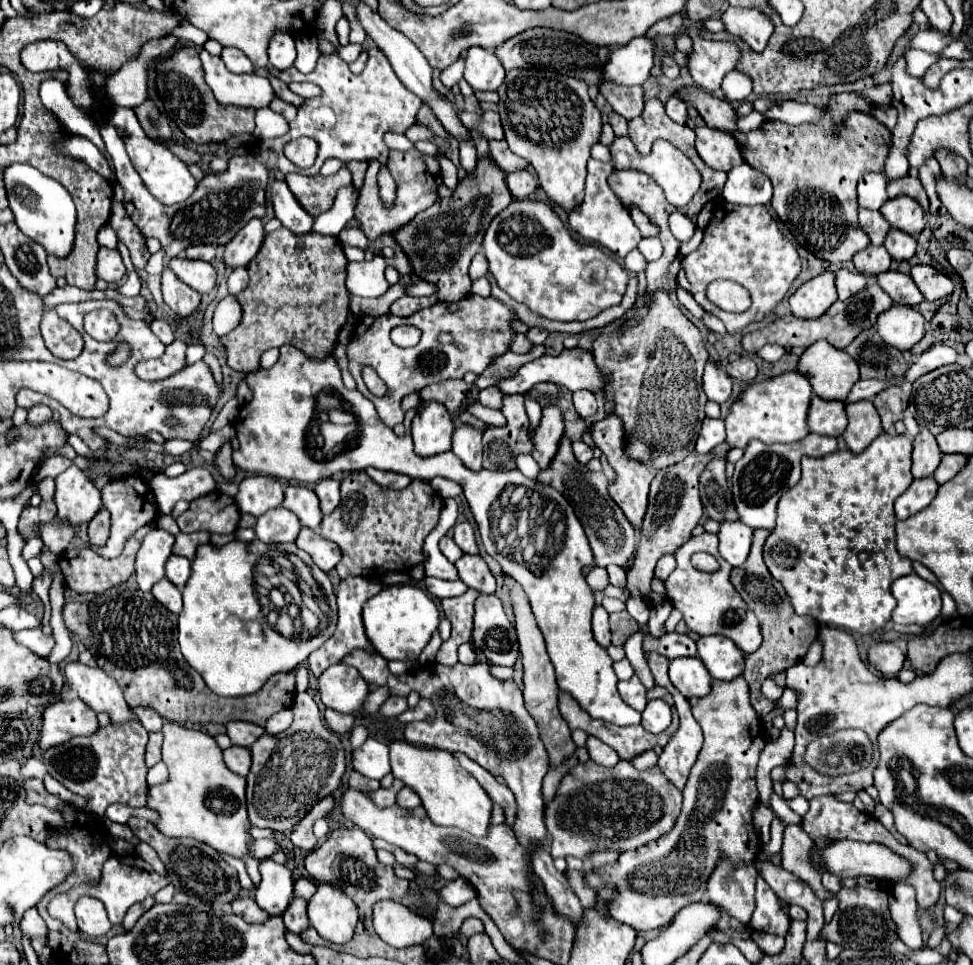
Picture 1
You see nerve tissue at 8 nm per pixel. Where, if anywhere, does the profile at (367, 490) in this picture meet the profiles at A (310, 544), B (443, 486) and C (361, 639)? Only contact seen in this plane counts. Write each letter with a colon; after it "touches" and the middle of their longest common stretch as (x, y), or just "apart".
A: touches (335, 543)
B: touches (433, 490)
C: touches (356, 575)

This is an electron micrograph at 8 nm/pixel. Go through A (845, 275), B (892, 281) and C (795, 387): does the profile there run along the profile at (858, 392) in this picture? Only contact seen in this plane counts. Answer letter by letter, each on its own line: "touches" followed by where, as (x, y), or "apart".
A: apart
B: apart
C: apart

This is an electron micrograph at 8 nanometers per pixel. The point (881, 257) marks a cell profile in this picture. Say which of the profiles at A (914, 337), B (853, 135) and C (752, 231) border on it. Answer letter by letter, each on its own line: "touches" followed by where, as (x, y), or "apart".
A: apart
B: touches (858, 251)
C: apart

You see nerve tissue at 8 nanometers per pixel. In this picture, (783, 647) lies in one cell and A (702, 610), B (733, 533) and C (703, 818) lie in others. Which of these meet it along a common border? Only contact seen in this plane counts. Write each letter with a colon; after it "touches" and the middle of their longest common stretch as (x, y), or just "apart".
A: touches (742, 597)
B: touches (749, 550)
C: touches (749, 697)

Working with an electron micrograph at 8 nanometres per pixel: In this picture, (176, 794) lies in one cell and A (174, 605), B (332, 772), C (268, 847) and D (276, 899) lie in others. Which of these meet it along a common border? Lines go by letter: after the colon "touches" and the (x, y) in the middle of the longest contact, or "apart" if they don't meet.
A: apart
B: touches (246, 803)
C: touches (251, 851)
D: touches (260, 872)

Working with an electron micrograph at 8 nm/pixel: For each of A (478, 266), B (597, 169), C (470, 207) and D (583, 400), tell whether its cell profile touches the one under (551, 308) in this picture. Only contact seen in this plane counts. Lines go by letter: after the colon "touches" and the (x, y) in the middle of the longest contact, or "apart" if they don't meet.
A: touches (486, 259)
B: touches (584, 240)
C: touches (490, 223)
D: apart

